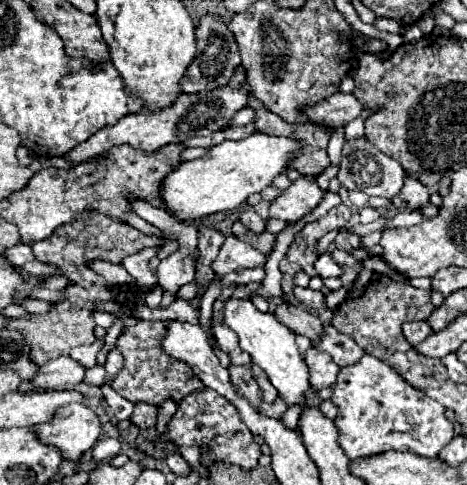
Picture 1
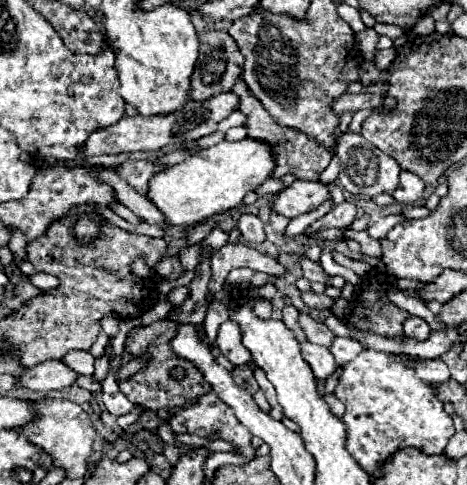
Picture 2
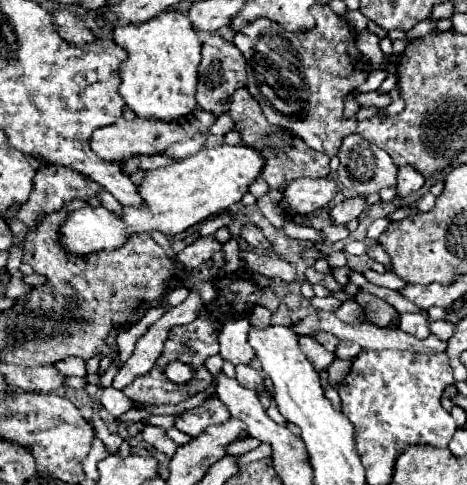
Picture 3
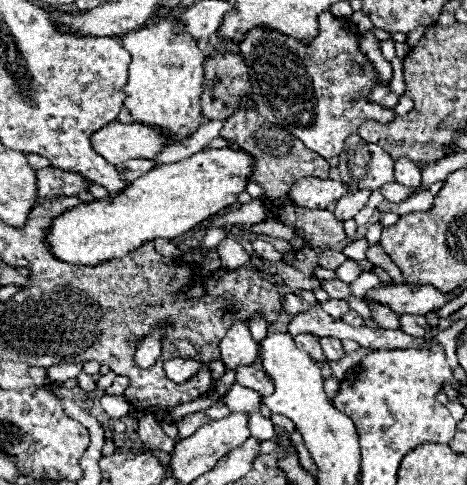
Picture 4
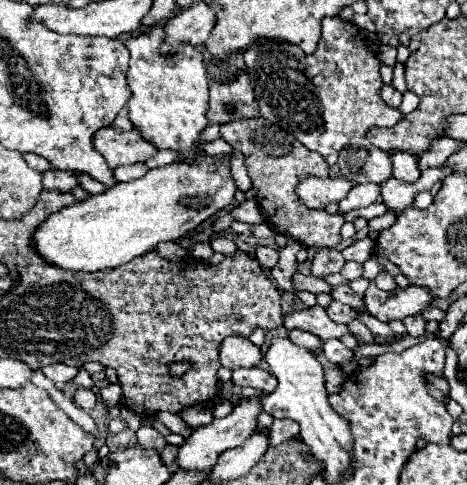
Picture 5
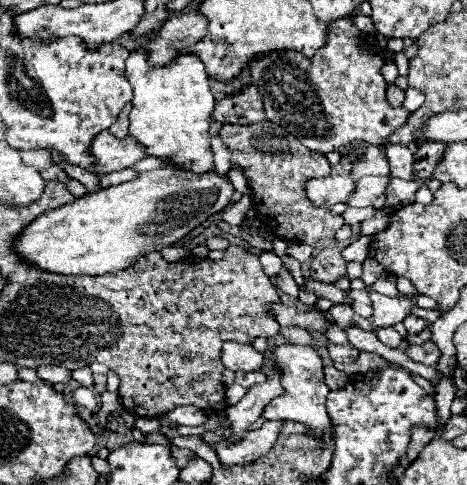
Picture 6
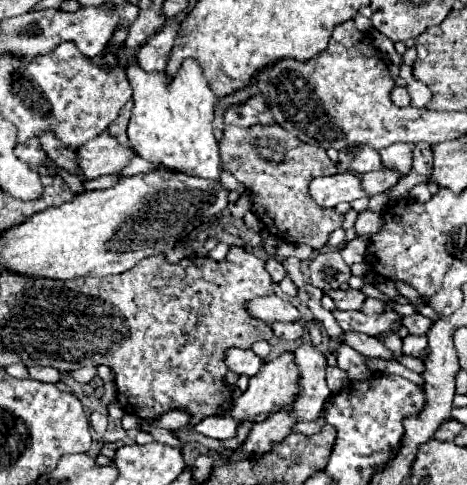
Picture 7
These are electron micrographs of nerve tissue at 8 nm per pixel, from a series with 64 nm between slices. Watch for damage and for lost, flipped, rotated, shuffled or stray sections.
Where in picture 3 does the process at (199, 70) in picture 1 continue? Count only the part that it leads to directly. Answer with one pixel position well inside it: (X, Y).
(223, 71)

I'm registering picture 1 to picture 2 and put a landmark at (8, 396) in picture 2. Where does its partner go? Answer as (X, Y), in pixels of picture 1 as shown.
(8, 396)

